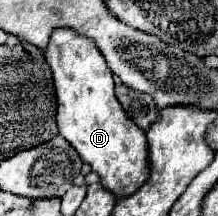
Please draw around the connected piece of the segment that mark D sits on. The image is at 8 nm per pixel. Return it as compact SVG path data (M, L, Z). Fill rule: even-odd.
M56 28L52 30L44 58L52 70L56 88L56 124L60 136L78 150L80 158L90 164L96 174L100 174L104 188L116 196L132 194L148 178L146 138L144 132L124 116L114 96L112 70L98 46L70 28Z

